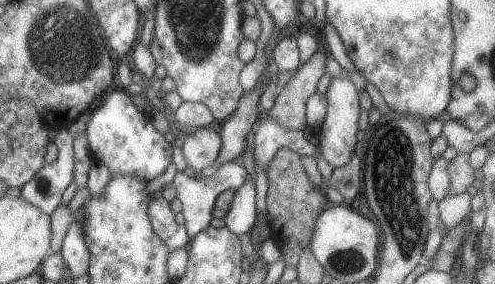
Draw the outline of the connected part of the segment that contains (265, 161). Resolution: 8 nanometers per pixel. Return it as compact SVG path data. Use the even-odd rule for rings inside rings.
M267 113L255 122L253 132L254 166L265 174L279 147L289 147L301 157L313 157L315 160L316 153L319 153L317 146L311 145L301 130L285 130Z

